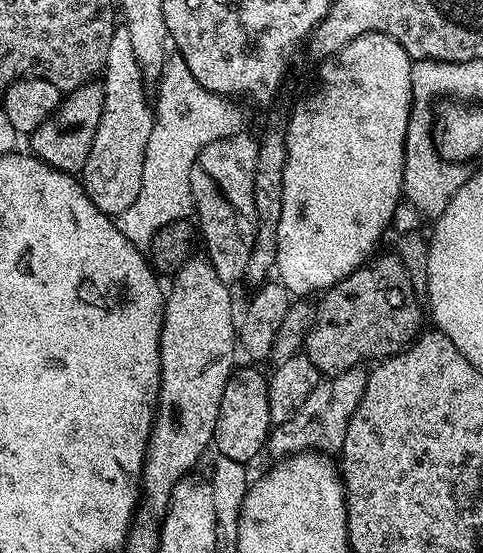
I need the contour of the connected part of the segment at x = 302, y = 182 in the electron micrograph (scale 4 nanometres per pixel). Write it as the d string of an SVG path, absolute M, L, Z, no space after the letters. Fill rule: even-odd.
M368 32L343 46L336 56L326 59L320 65L321 81L317 89L306 100L301 100L293 108L289 116L289 124L284 125L285 145L287 146L287 160L283 166L283 214L279 218L277 231L277 266L275 269L280 283L284 284L287 291L297 298L309 298L309 295L320 294L325 289L347 278L357 268L366 267L367 261L378 251L377 243L381 235L392 225L395 210L403 200L401 187L403 186L403 170L405 169L405 141L410 139L409 115L413 112L415 93L411 82L413 61L399 42L385 34Z

